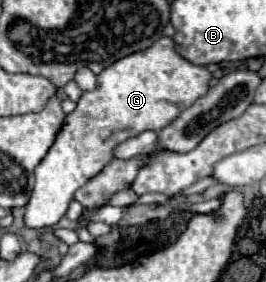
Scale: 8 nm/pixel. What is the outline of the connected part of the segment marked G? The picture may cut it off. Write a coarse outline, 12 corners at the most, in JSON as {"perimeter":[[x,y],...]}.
{"perimeter":[[162,36],[98,74],[36,166],[54,226],[114,148],[168,126],[212,74]]}

